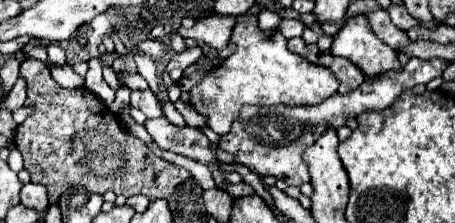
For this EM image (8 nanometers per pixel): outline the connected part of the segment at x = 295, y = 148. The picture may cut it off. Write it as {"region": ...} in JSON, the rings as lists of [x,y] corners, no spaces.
{"region":[[[411,58],[401,70],[389,70],[375,78],[365,78],[365,82],[349,94],[333,94],[319,106],[243,106],[239,122],[231,126],[231,132],[221,136],[219,146],[237,156],[239,164],[249,166],[261,176],[277,176],[289,186],[309,184],[311,176],[303,160],[303,152],[315,144],[315,140],[325,134],[331,126],[337,130],[347,126],[347,118],[357,118],[363,110],[383,112],[395,104],[403,90],[413,88],[415,84],[427,84],[439,76],[437,60]]]}

